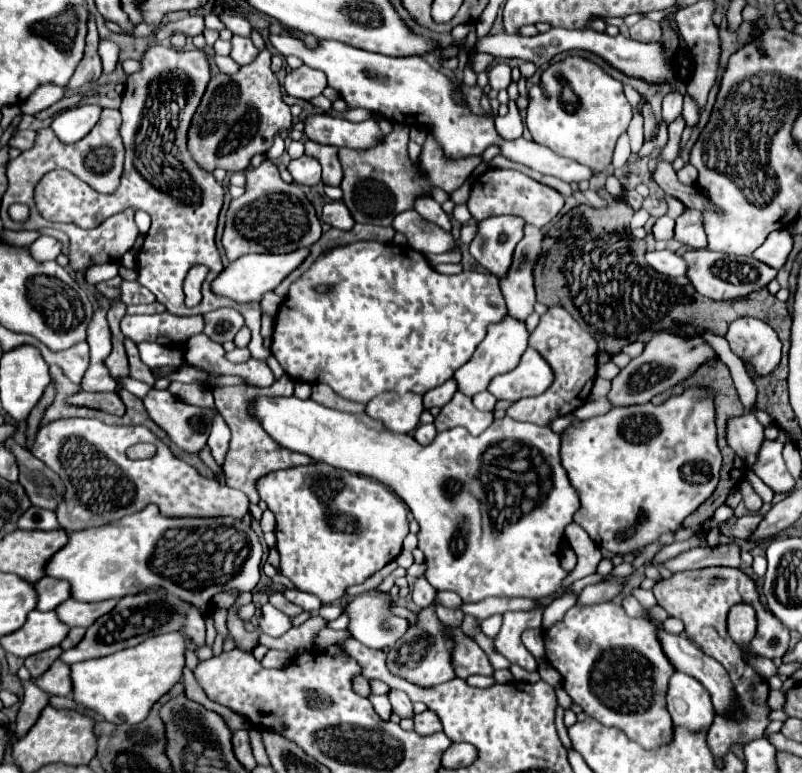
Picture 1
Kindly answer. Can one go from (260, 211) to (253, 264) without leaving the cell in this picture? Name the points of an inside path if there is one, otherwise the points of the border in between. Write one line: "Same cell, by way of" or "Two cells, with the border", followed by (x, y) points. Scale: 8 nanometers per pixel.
Two cells, with the border (229, 262), (236, 261), (239, 257), (246, 254), (283, 254), (301, 250), (302, 248), (310, 248)

